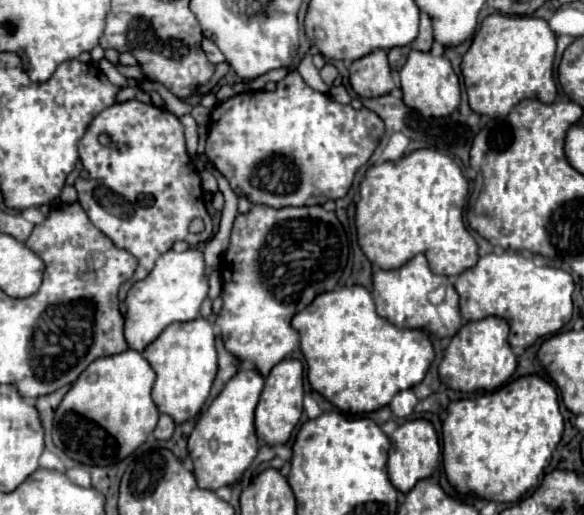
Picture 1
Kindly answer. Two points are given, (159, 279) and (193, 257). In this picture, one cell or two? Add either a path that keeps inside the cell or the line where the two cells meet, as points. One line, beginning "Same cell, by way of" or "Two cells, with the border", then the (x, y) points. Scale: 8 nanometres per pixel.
Same cell, by way of (172, 266)

